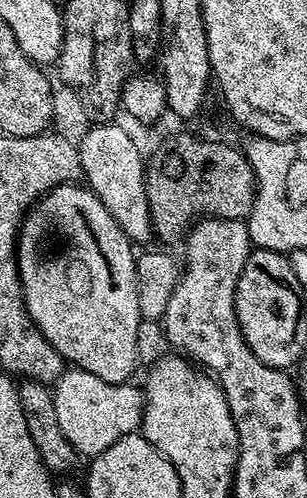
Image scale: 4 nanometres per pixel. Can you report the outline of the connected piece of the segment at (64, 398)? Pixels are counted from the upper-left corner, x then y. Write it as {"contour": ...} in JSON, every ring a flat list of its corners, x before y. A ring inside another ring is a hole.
{"contour":[[70,368,53,383,52,389,60,428,64,436,68,436,68,444,72,444,79,455,93,456,104,452,104,448,112,448,120,436,133,434,141,427,144,394,130,382,108,384,108,380,92,376,92,372]]}

